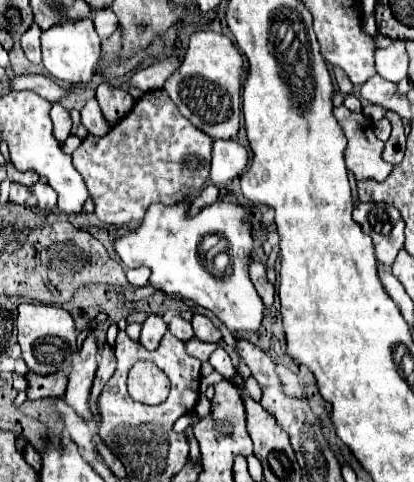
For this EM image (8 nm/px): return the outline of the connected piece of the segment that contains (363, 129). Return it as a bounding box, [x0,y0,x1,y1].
[334,106,394,182]

